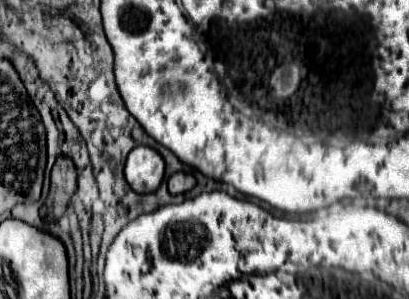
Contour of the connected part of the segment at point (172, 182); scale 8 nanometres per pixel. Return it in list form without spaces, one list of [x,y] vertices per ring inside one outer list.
[[[177,171],[177,173],[173,173],[173,175],[169,177],[167,185],[169,185],[169,193],[171,193],[171,195],[185,193],[185,191],[189,191],[189,189],[195,187],[195,177],[193,177],[191,173]]]

